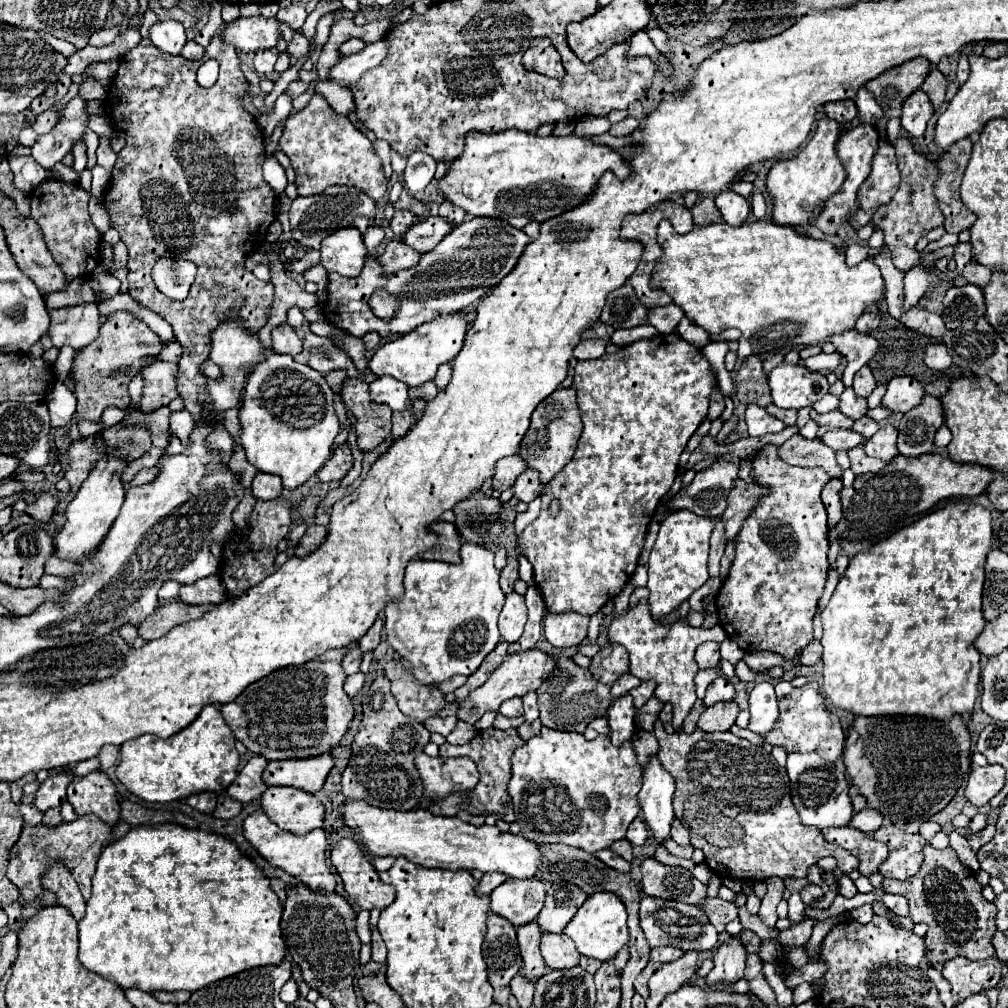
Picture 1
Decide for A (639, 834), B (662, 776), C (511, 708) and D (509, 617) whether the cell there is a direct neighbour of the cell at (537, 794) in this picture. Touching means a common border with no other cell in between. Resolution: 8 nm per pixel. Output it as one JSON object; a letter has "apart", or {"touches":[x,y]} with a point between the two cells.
{"A":{"touches":[628,827]},"B":{"touches":[640,789]},"C":"apart","D":"apart"}

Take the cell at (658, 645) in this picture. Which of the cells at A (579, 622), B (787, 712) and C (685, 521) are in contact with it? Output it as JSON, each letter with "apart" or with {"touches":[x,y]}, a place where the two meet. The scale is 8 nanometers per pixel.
{"A":"apart","B":"apart","C":{"touches":[650,610]}}

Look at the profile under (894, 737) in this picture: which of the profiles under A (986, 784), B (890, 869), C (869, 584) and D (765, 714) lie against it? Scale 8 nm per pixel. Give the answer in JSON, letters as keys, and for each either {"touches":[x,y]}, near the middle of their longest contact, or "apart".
{"A":{"touches":[966,776]},"B":{"touches":[894,824]},"C":{"touches":[913,715]},"D":"apart"}

